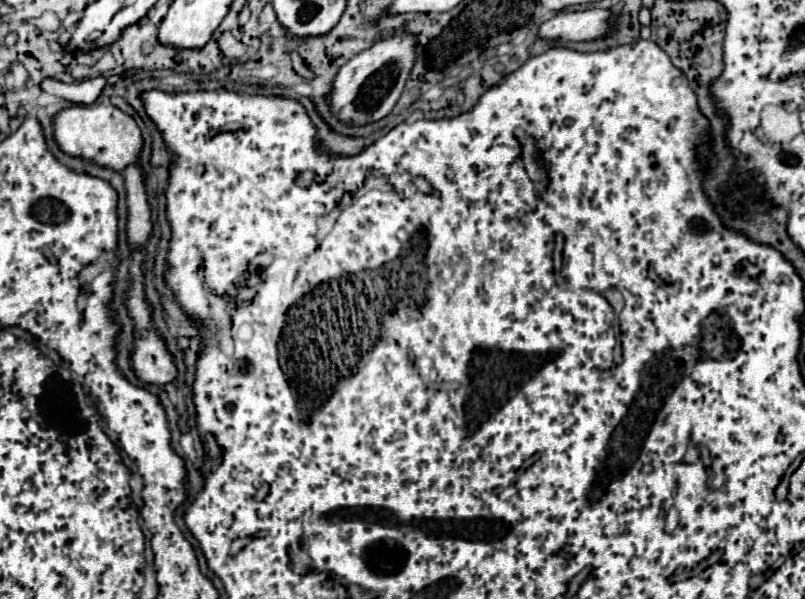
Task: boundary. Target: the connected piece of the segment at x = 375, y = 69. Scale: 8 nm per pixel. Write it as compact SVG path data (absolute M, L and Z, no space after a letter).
M401 33L391 35L387 39L377 41L373 47L365 49L363 53L355 55L351 61L347 61L335 81L331 91L331 109L333 113L347 123L373 123L389 115L389 111L395 107L397 99L401 97L401 91L411 75L411 69L415 65L415 49L419 45L417 35L413 33Z

